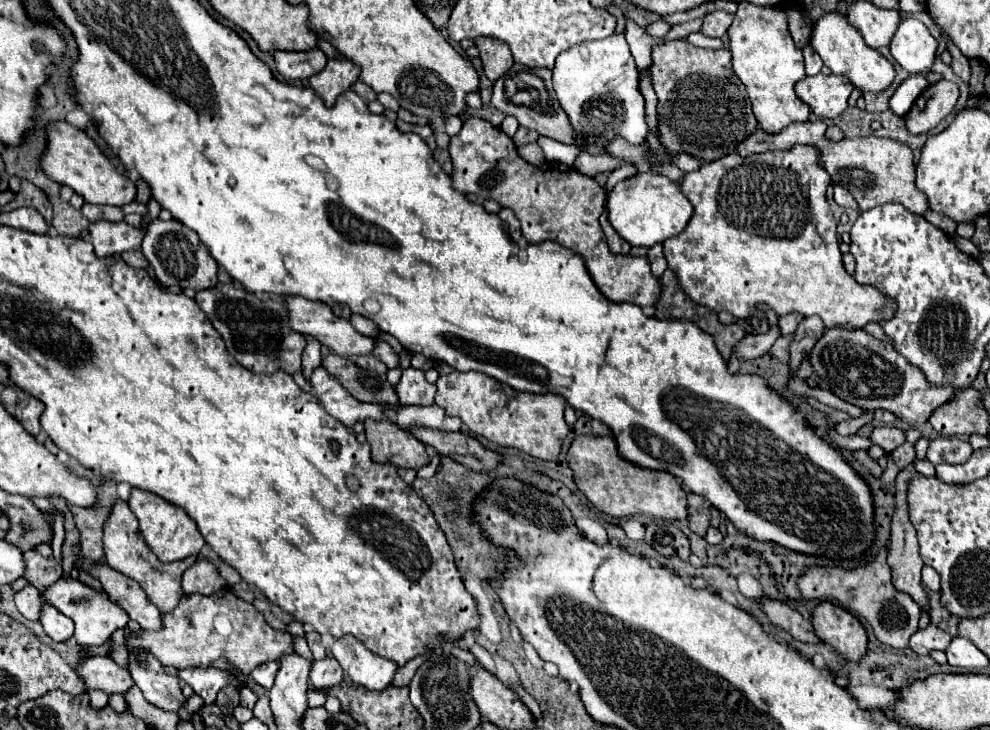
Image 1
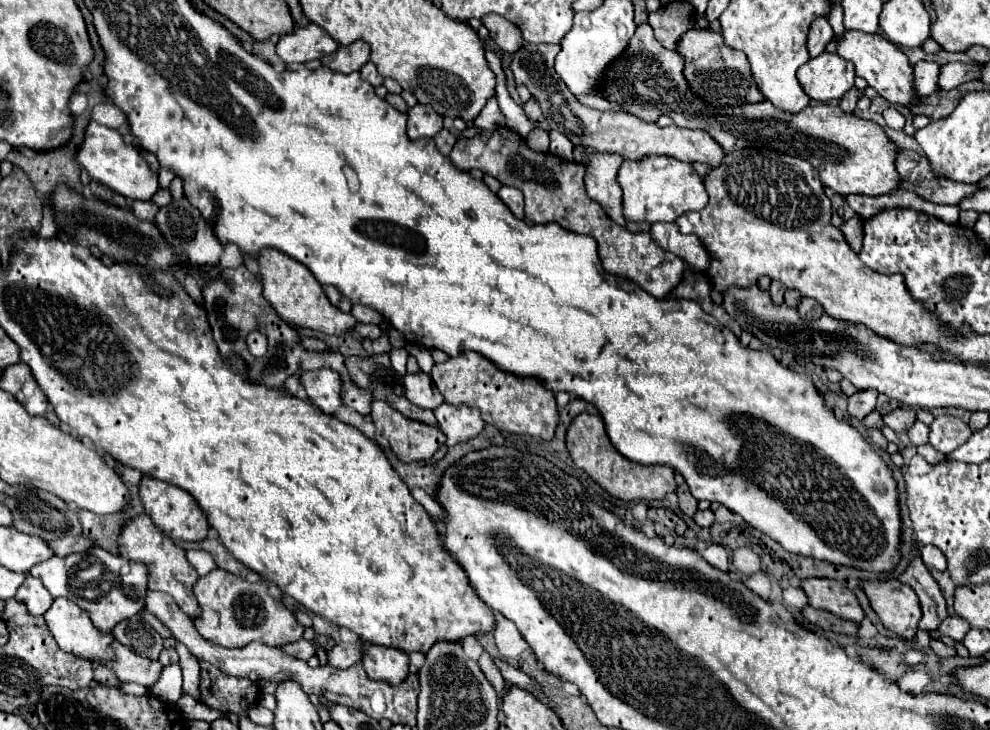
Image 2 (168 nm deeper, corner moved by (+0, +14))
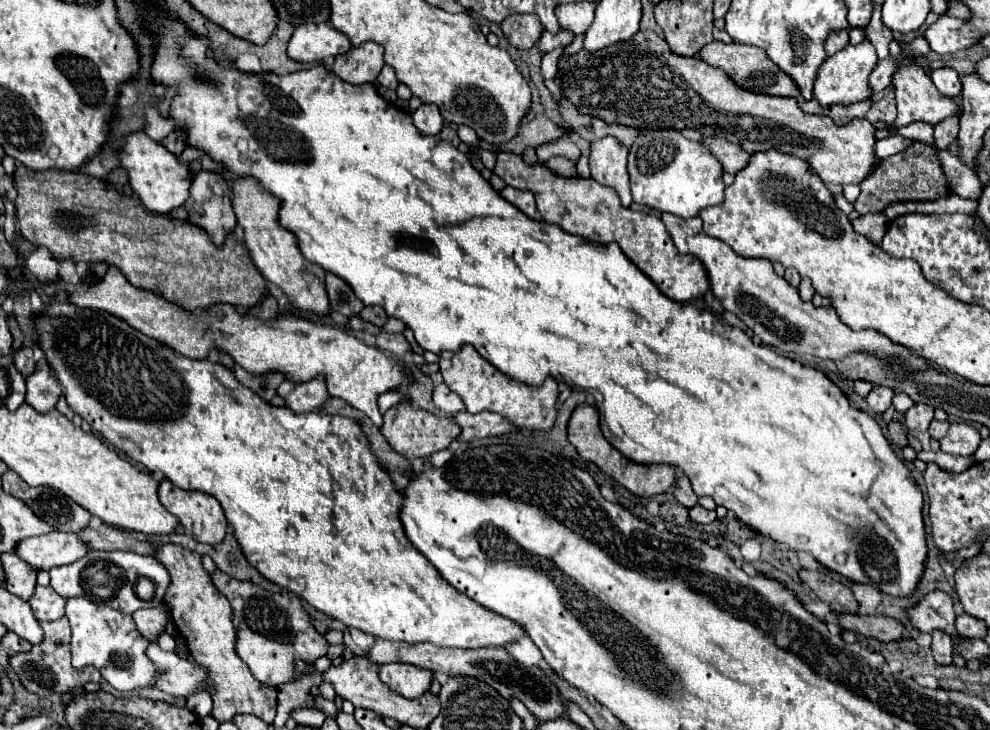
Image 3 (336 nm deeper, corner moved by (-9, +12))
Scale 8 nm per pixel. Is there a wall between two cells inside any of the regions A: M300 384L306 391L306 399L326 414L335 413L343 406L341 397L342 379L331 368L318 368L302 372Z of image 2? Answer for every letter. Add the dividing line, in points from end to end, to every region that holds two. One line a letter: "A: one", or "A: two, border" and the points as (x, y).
A: one

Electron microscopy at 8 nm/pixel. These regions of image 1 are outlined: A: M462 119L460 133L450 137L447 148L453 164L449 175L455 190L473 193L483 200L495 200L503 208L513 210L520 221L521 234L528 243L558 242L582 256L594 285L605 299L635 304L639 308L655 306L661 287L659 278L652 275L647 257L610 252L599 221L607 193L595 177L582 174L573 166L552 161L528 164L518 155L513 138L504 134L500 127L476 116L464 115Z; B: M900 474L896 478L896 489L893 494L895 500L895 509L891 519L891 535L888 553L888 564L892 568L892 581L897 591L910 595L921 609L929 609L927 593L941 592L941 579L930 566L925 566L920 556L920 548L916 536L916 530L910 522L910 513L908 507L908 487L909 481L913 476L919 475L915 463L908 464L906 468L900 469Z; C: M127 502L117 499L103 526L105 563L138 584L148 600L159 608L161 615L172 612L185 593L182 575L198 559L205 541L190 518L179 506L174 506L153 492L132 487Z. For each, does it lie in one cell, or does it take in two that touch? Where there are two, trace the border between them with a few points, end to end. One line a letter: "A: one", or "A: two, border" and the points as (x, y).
A: one
B: two, border (924, 564), (920, 571), (920, 580), (927, 592)
C: two, border (127, 502), (138, 522), (138, 531), (145, 544), (162, 562), (188, 555), (197, 556)

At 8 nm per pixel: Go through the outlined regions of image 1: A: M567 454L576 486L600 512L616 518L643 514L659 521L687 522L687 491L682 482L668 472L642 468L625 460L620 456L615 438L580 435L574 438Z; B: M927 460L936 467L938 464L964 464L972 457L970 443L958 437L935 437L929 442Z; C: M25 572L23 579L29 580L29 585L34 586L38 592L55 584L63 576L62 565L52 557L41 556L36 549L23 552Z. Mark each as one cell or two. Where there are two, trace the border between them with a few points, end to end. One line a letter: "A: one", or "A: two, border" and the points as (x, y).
A: one
B: one
C: one

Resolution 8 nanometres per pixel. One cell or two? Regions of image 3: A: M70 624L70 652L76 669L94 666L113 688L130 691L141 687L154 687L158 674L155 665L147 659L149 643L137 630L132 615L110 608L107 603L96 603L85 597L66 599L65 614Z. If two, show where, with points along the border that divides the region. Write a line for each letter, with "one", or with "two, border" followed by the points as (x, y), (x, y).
A: one

